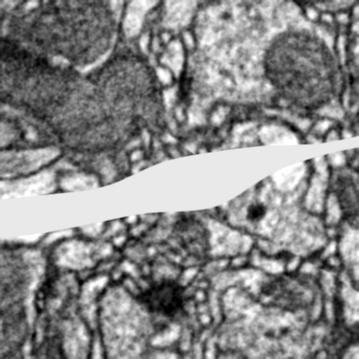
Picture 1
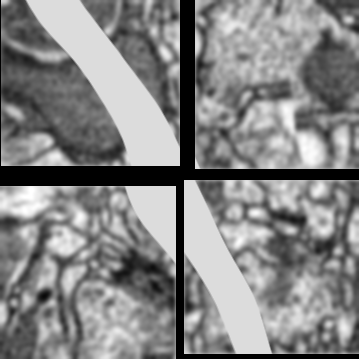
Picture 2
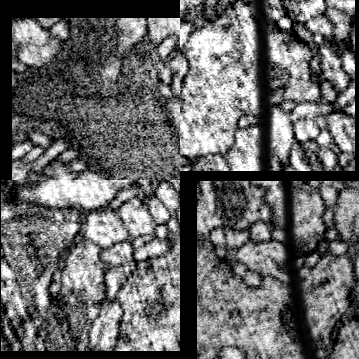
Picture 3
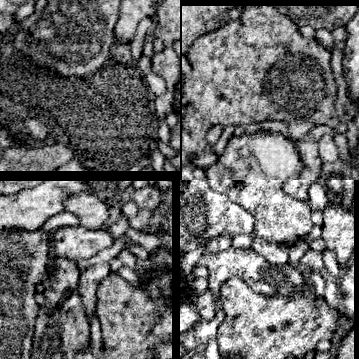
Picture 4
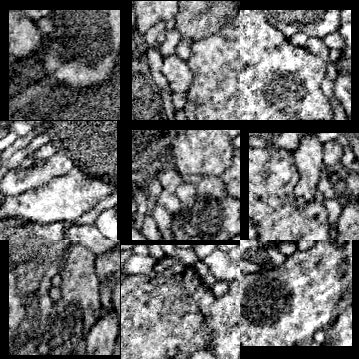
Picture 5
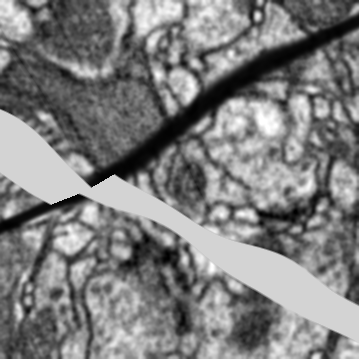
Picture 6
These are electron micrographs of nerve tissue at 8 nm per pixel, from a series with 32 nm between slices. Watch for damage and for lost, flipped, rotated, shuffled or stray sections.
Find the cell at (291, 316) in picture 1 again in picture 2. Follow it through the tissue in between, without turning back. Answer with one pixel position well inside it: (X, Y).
(277, 303)

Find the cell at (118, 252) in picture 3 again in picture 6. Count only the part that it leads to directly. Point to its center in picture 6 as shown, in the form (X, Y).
(80, 269)

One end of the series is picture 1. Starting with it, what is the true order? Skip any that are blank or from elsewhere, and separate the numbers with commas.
1, 4, 2, 6, 5, 3

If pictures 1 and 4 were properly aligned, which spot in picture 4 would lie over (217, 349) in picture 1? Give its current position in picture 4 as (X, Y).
(220, 346)

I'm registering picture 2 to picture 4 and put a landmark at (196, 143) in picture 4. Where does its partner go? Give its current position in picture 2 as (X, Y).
(216, 103)

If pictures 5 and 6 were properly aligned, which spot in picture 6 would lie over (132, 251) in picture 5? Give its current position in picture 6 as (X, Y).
(111, 236)

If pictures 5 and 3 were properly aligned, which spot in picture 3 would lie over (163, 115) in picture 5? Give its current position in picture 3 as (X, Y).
(175, 131)

